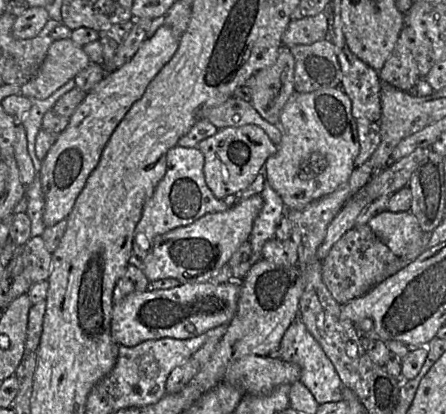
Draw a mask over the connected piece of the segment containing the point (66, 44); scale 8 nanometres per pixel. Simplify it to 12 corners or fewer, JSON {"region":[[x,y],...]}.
{"region":[[55,40],[20,95],[46,99],[91,63],[82,46]]}

